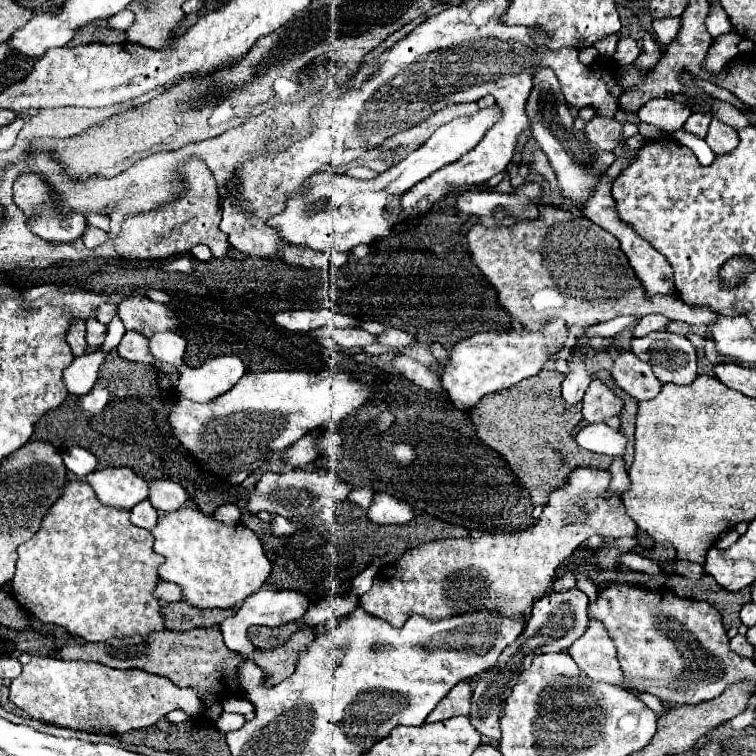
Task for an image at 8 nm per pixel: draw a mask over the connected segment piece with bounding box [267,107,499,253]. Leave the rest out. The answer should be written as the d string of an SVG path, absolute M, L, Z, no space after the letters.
M491 107L491 109L481 109L477 115L473 117L459 117L459 119L453 119L451 123L447 125L441 125L419 149L415 149L409 157L405 157L399 165L387 169L385 173L381 173L377 179L373 181L357 181L349 175L341 175L341 173L333 173L333 171L323 171L323 173L317 173L315 177L309 179L309 193L307 195L293 195L289 197L287 201L287 209L285 213L281 215L275 215L267 221L267 225L273 225L279 233L281 233L281 239L287 241L287 243L293 243L293 245L307 245L309 249L315 249L315 251L323 251L323 253L333 253L333 251L349 251L353 249L355 245L369 245L373 243L375 239L381 239L381 237L387 237L389 231L391 231L391 225L385 217L385 207L389 205L391 197L393 195L401 195L401 193L407 193L415 183L419 183L421 179L429 177L433 171L461 159L467 151L471 151L485 135L485 131L499 119L499 109L497 107Z

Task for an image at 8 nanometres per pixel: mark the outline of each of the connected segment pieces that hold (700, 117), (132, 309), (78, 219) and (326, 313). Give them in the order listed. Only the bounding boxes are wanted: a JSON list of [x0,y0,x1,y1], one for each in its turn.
[[683,113,711,137],[117,291,177,337],[13,173,85,243],[275,309,359,333]]

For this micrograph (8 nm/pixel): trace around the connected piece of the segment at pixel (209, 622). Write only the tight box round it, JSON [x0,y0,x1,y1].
[161,601,235,631]

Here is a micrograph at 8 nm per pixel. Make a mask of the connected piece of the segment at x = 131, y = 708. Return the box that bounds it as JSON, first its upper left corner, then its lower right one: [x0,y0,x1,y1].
[9,655,205,735]

